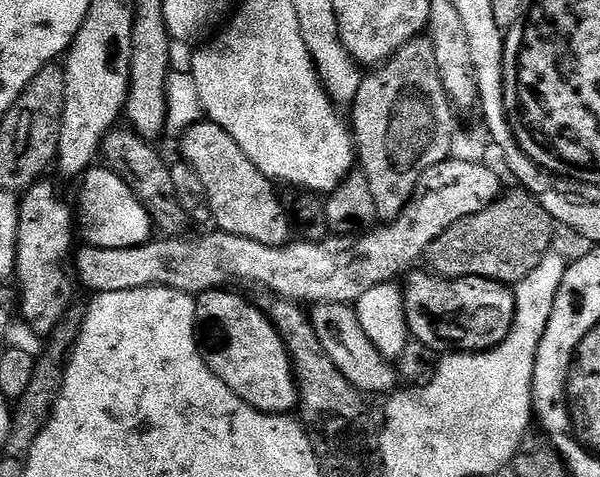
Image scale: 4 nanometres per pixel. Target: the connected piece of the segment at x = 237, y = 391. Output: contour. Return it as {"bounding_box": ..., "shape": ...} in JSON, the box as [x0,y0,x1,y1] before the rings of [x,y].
{"bounding_box":[195,287,298,414],"shape":[[[221,287],[195,298],[196,345],[206,367],[210,367],[238,399],[258,412],[291,414],[298,405],[296,375],[278,331],[251,300],[243,301],[238,294],[228,292],[232,291]]]}

